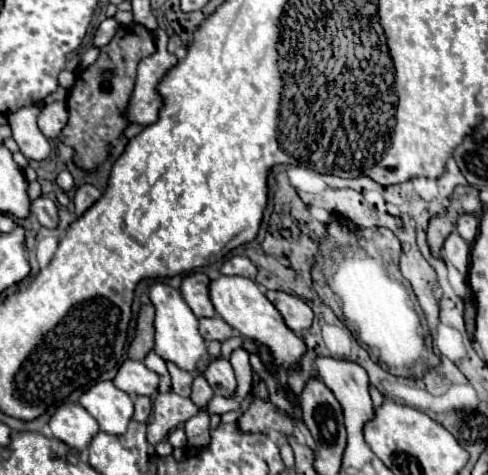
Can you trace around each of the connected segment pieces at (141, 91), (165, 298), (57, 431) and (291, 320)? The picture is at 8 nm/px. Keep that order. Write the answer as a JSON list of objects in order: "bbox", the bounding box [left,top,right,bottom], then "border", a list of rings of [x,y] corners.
[{"bbox":[127,29,177,125],"border":[[[155,29],[153,39],[157,51],[139,61],[135,91],[127,107],[127,119],[139,125],[151,125],[157,121],[159,109],[163,105],[163,99],[157,93],[157,85],[167,75],[167,71],[177,65],[177,57],[167,51],[169,35],[163,29]]]},{"bbox":[149,283,207,373],"border":[[[153,283],[149,289],[149,299],[155,305],[155,353],[163,361],[175,363],[179,369],[185,369],[189,373],[197,371],[199,361],[205,357],[207,347],[199,333],[199,319],[193,315],[193,311],[187,307],[181,293],[165,283]]]},{"bbox":[49,405,99,451],"border":[[[63,405],[49,421],[55,439],[67,443],[71,449],[83,451],[99,433],[97,421],[81,405]]]},{"bbox":[267,291,313,333],"border":[[[267,291],[267,297],[279,309],[279,313],[283,315],[289,329],[299,333],[299,331],[305,331],[311,327],[313,311],[301,297],[295,297],[295,295],[289,295],[283,291]]]}]

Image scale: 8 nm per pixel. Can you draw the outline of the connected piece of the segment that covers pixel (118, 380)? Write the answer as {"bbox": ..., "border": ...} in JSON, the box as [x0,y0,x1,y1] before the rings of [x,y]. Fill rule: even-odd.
{"bbox":[113,359,159,397],"border":[[[131,359],[119,367],[113,383],[129,395],[153,397],[157,395],[157,389],[159,389],[157,373],[149,371],[141,361],[131,361]]]}

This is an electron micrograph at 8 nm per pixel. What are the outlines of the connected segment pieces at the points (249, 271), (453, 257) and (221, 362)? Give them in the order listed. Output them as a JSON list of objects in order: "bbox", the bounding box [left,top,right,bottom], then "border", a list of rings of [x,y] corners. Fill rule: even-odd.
[{"bbox":[221,257,257,279],"border":[[[231,257],[221,265],[223,275],[241,275],[247,279],[255,279],[257,267],[247,257]]]},{"bbox":[441,231,469,275],"border":[[[453,231],[447,237],[447,241],[441,249],[441,257],[445,263],[451,263],[453,267],[457,267],[457,271],[461,275],[467,275],[467,271],[469,271],[469,245],[459,237],[457,231]]]},{"bbox":[199,357,237,397],"border":[[[219,357],[215,363],[211,363],[209,367],[205,369],[199,369],[207,383],[213,387],[215,395],[221,395],[221,397],[231,397],[235,393],[235,387],[237,387],[237,381],[235,381],[235,373],[233,373],[233,367],[229,361],[225,361],[223,357]]]}]

